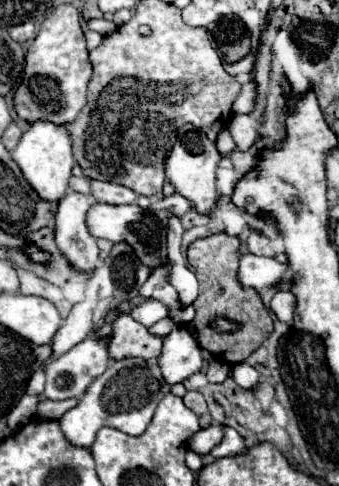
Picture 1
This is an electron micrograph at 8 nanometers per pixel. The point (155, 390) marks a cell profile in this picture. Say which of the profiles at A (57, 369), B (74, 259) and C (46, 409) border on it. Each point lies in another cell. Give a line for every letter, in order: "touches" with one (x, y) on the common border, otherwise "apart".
A: touches (95, 379)
B: apart
C: touches (68, 409)

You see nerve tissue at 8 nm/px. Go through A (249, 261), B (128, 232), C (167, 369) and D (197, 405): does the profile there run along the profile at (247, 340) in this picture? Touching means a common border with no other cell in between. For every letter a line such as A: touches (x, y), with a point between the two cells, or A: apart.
A: touches (239, 281)
B: touches (193, 316)
C: touches (192, 337)
D: apart

